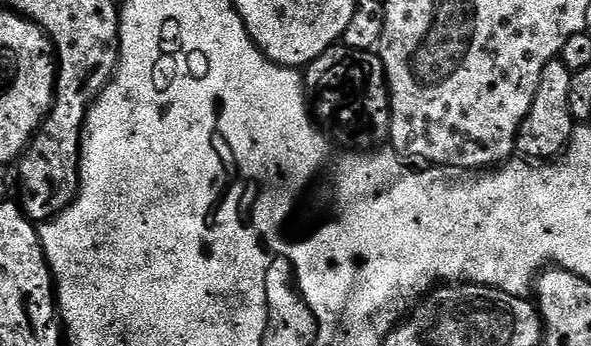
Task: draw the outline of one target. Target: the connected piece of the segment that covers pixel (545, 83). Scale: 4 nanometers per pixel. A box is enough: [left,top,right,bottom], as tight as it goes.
[516,57,575,160]

